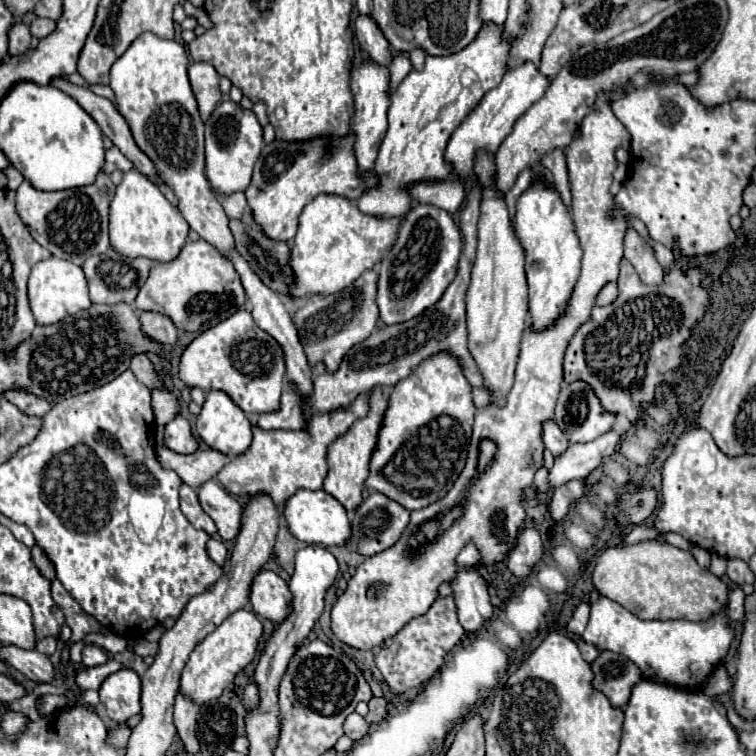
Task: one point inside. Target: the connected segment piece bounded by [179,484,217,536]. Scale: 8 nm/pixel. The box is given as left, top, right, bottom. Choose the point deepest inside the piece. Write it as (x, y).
(190, 505)

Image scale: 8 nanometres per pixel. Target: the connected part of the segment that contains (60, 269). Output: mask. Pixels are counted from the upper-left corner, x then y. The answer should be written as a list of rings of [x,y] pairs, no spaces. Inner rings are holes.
[[[49,256],[47,260],[37,262],[29,276],[29,302],[37,324],[55,324],[65,316],[71,316],[71,314],[77,314],[79,310],[89,308],[91,300],[87,292],[87,280],[85,280],[83,268],[55,256]]]

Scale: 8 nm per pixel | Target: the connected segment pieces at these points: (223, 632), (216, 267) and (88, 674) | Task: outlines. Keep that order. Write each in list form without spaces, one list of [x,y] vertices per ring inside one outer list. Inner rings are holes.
[[[241,608],[241,610],[235,610],[233,614],[229,614],[191,652],[189,662],[183,668],[181,692],[187,694],[189,698],[195,698],[195,702],[199,702],[199,704],[213,700],[213,698],[219,698],[221,692],[233,682],[237,672],[241,672],[245,666],[249,666],[253,662],[261,634],[263,634],[263,624],[253,610]]]
[[[199,238],[195,242],[187,242],[175,260],[157,262],[151,268],[147,282],[137,294],[135,306],[139,310],[159,310],[161,314],[167,314],[179,330],[197,332],[205,322],[217,318],[217,314],[231,308],[237,310],[245,302],[247,294],[231,258],[223,256],[207,240]]]
[[[107,660],[107,662],[101,664],[101,666],[85,668],[77,673],[76,684],[82,690],[97,690],[109,674],[113,674],[113,672],[117,672],[117,670],[121,670],[121,668],[125,668],[121,662]]]

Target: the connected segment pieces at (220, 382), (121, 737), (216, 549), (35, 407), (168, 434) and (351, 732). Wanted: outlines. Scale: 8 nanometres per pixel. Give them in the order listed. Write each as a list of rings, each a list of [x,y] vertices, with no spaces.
[[[237,310],[233,316],[227,320],[219,322],[217,326],[205,330],[201,336],[197,336],[187,350],[181,356],[179,364],[179,376],[187,386],[197,386],[205,392],[209,390],[223,390],[227,392],[233,402],[245,412],[245,414],[265,414],[265,412],[277,412],[279,410],[279,398],[285,386],[285,354],[283,348],[277,344],[275,338],[271,338],[265,330],[261,330],[255,322],[253,316],[247,310]]]
[[[113,722],[109,728],[107,728],[107,744],[117,748],[119,752],[127,748],[127,740],[131,736],[131,728],[125,724],[125,722]]]
[[[209,538],[209,542],[207,542],[207,554],[209,554],[209,558],[211,558],[215,564],[223,566],[223,564],[225,564],[225,558],[227,558],[227,548],[223,546],[221,540]]]
[[[11,390],[11,394],[5,394],[5,398],[9,402],[13,402],[15,406],[19,406],[19,410],[23,410],[25,414],[31,414],[31,416],[45,416],[47,410],[51,408],[51,404],[43,398],[35,398],[33,394],[23,394],[19,390]]]
[[[181,414],[165,426],[165,446],[179,454],[193,454],[199,448],[199,440],[191,432],[191,424]]]
[[[357,712],[355,714],[351,714],[349,718],[347,718],[347,722],[343,724],[343,730],[345,730],[345,734],[351,738],[351,740],[361,740],[365,734],[367,734],[367,730],[369,730],[369,724],[365,722],[365,718],[363,716],[359,716]]]

